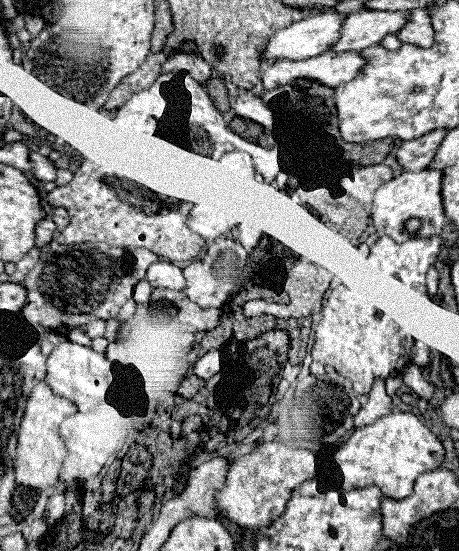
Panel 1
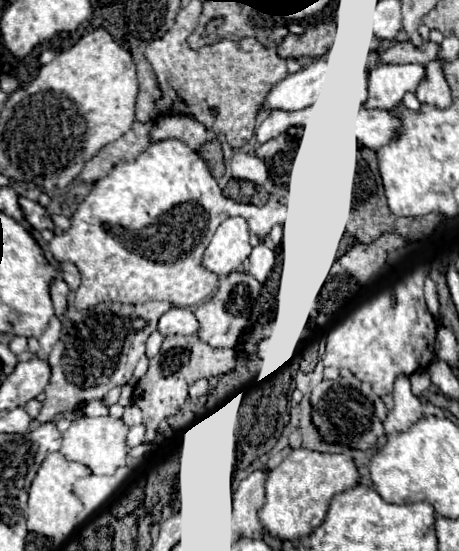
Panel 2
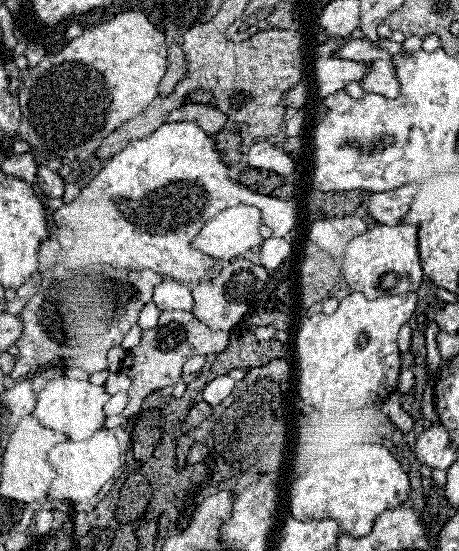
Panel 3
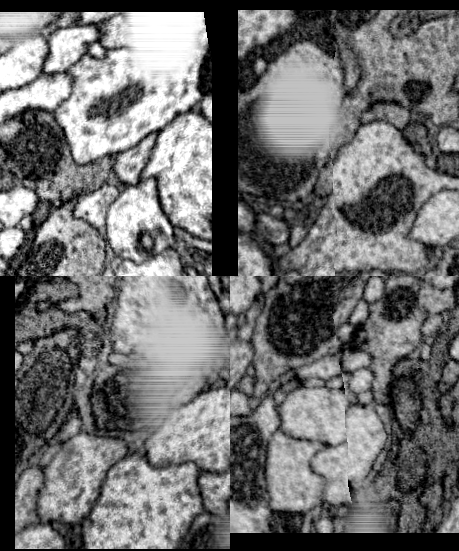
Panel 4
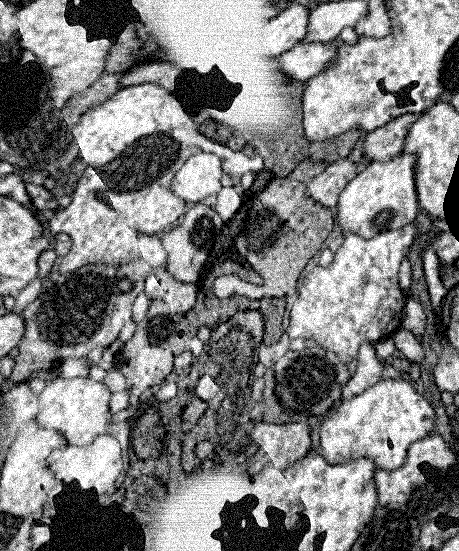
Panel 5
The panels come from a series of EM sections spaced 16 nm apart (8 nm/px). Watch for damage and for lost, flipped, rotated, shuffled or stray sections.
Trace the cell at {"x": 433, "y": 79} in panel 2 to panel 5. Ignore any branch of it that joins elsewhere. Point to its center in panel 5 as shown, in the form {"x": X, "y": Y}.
{"x": 376, "y": 26}

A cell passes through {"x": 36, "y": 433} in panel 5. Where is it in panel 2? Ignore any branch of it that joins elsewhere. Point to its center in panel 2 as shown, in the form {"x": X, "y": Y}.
{"x": 53, "y": 506}

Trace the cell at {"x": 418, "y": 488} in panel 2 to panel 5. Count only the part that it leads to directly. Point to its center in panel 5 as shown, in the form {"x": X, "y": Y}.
{"x": 380, "y": 423}

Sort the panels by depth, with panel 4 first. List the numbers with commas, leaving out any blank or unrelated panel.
4, 3, 1, 2, 5

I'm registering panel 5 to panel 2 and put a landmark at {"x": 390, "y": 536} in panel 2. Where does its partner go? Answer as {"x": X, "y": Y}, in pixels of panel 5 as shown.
{"x": 333, "y": 496}

